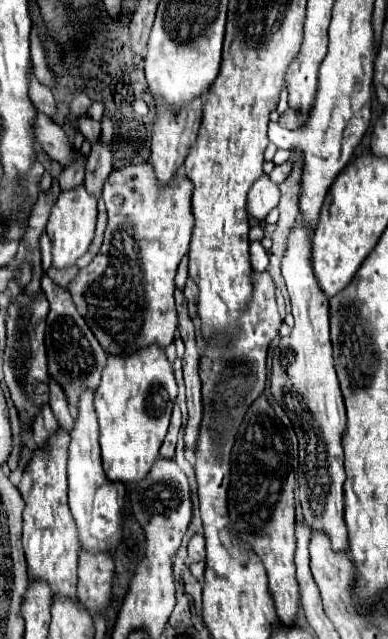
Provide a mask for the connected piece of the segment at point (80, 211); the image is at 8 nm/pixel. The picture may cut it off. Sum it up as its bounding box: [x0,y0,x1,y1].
[47,185,97,269]

